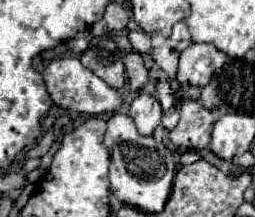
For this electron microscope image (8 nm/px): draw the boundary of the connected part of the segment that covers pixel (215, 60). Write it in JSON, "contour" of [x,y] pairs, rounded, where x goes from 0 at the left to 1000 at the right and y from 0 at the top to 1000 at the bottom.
{"contour":[[[757,198],[749,217],[733,217],[710,244],[694,355],[702,355],[710,392],[741,382],[741,392],[796,401],[827,373],[835,336],[851,318],[867,318],[890,272],[898,263],[875,235],[859,235],[843,207]]]}

